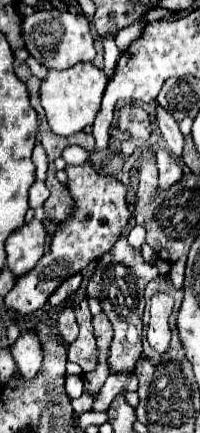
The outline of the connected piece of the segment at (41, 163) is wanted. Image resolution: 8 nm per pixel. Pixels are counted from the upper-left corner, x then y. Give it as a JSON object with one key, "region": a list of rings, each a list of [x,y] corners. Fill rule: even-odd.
{"region":[[[40,141],[36,143],[34,147],[34,153],[32,153],[32,163],[36,165],[36,177],[44,181],[44,175],[46,175],[46,167],[48,167],[48,161],[46,161],[46,153],[40,145]]]}

